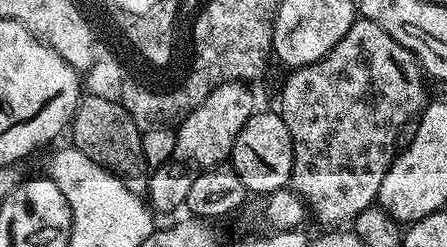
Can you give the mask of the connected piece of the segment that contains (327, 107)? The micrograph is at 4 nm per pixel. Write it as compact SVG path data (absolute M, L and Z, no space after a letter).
M358 18L326 56L314 64L292 69L288 75L281 88L279 115L293 143L292 191L301 197L308 215L325 224L321 226L348 225L363 210L374 207L379 186L383 186L383 174L387 174L399 151L396 138L400 128L427 103L425 84L421 81L423 69L383 26Z

